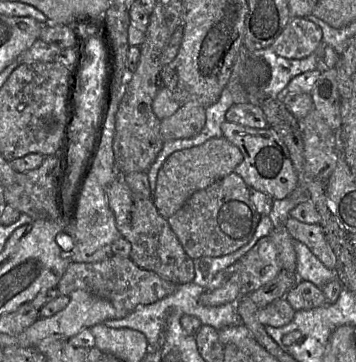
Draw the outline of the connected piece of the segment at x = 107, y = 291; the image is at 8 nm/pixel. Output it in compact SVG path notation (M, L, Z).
M111 255L95 263L70 263L56 288L58 295L70 296L75 290L84 290L108 300L117 310L116 319L122 319L137 306L154 303L172 294L178 285L152 271L138 267L130 258Z

